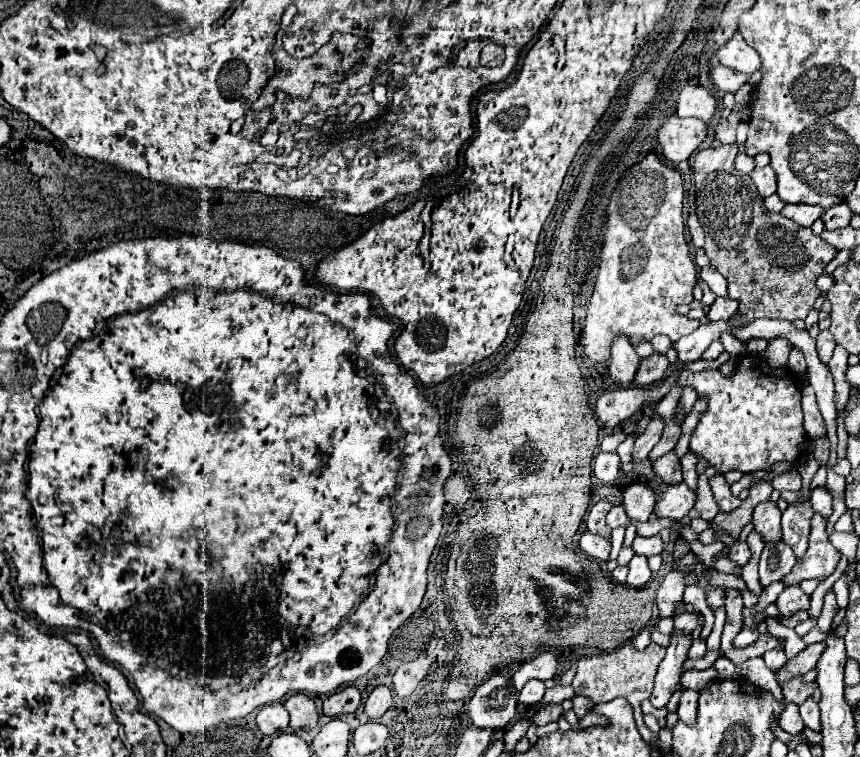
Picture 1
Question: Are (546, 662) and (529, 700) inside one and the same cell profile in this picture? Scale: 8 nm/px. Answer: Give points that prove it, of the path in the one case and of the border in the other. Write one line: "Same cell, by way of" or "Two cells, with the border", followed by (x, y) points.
Two cells, with the border (518, 692), (522, 691), (522, 688), (524, 688), (524, 686), (530, 680), (536, 679), (542, 682), (546, 682)

